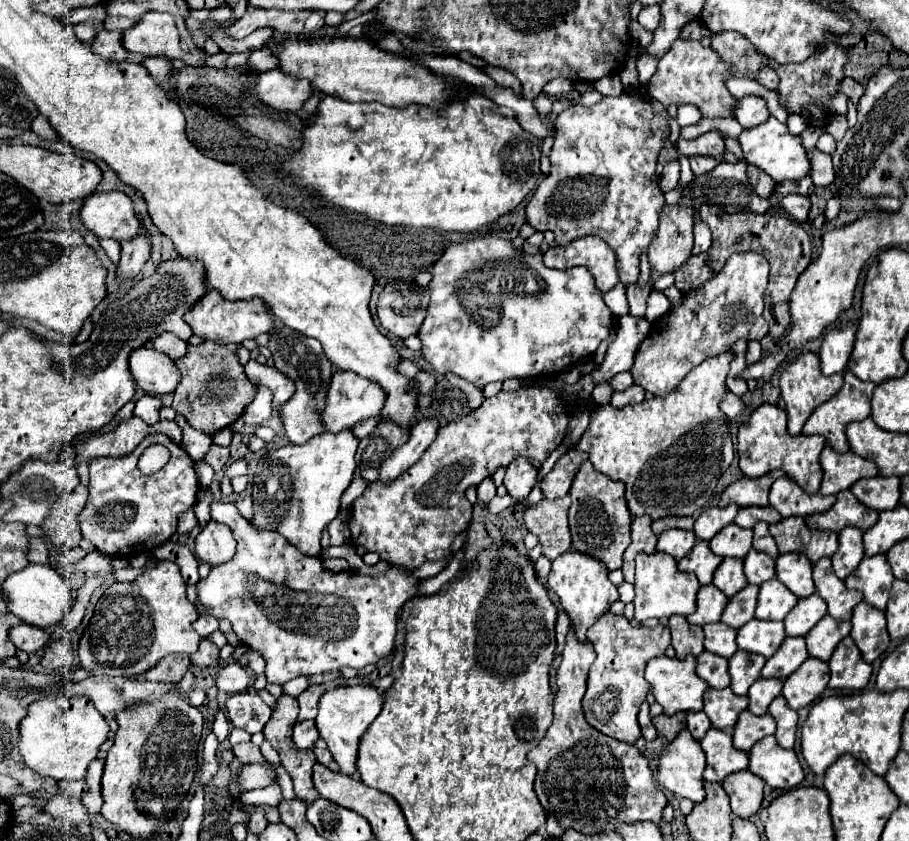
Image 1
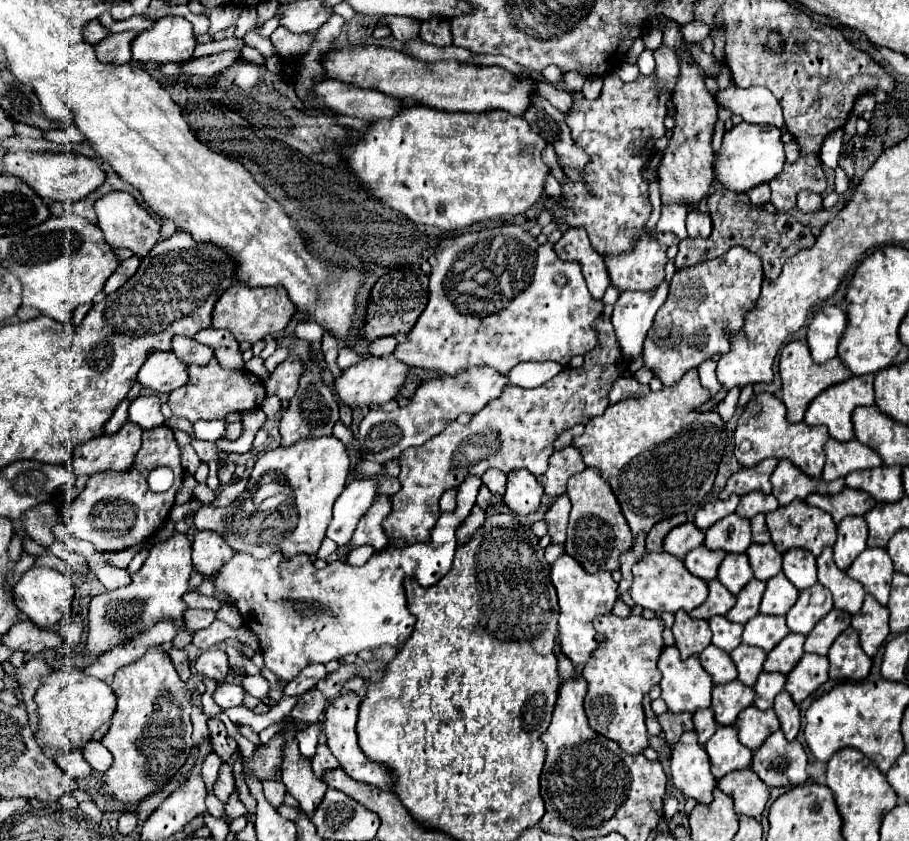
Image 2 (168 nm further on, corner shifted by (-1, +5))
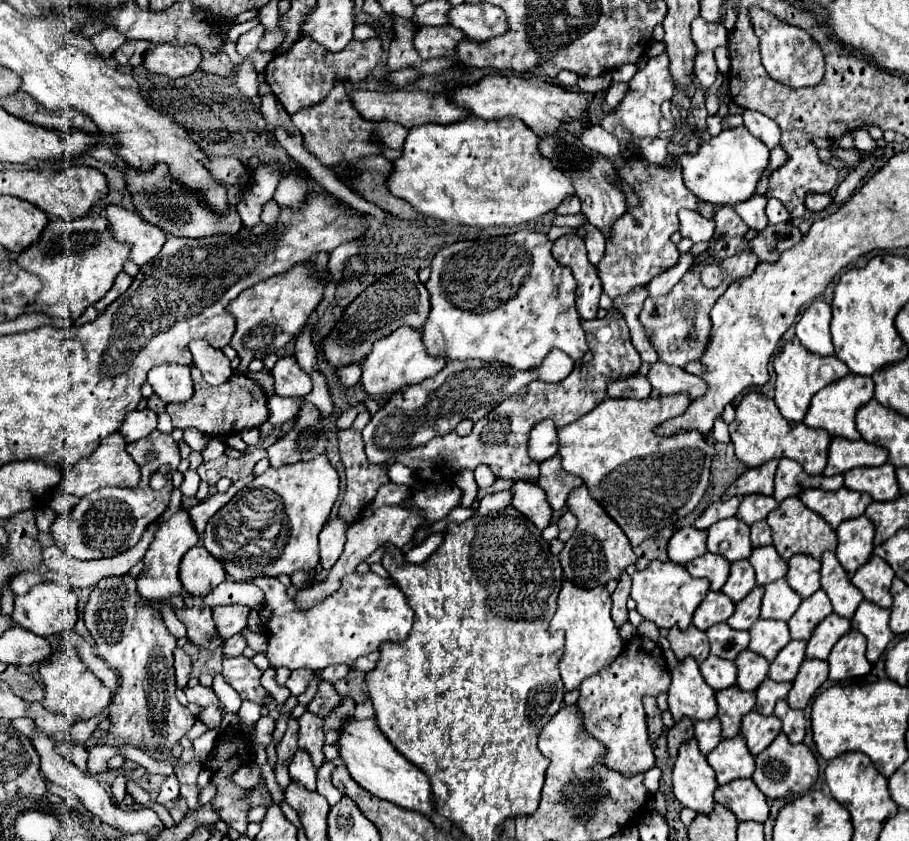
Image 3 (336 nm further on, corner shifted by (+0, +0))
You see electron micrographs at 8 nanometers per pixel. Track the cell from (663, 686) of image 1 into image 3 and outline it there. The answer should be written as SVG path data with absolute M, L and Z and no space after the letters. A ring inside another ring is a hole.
M692 657L672 667L670 675L672 683L668 689L668 709L676 721L682 717L704 721L716 715L714 689L704 681L698 663Z

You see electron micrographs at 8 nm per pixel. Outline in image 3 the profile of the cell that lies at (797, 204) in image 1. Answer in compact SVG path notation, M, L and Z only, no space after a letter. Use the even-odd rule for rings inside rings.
M808 193L806 195L806 209L808 211L822 211L822 209L826 209L828 205L830 205L830 201L832 201L832 197L830 195L820 195L820 193Z

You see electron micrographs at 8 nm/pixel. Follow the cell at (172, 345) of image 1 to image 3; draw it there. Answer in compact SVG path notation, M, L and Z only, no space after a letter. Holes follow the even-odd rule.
M190 341L190 351L194 357L194 365L202 371L202 377L210 385L220 385L228 381L228 377L234 373L230 367L230 359L212 345L204 341Z

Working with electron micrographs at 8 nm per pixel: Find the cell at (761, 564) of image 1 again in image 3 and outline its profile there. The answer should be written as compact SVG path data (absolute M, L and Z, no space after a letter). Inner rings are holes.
M772 545L756 547L752 549L752 555L748 559L756 571L756 585L768 585L780 577L786 575L788 565L778 555L778 551Z

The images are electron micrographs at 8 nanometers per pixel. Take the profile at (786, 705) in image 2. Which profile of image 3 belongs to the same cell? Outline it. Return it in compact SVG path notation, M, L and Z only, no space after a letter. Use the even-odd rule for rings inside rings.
M784 699L776 703L774 715L782 721L782 731L788 735L790 743L800 743L804 739L804 713L790 709Z

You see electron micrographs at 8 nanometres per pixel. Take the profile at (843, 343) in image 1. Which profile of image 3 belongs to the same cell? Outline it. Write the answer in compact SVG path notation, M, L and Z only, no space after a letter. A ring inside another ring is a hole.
M816 299L808 305L802 319L796 325L796 337L814 355L834 355L834 345L830 339L830 319L832 309L826 301Z

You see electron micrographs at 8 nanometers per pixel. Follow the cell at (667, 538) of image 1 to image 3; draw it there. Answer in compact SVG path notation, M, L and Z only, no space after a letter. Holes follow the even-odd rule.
M696 527L678 529L668 541L668 557L672 563L686 565L690 559L696 559L706 553L706 531Z

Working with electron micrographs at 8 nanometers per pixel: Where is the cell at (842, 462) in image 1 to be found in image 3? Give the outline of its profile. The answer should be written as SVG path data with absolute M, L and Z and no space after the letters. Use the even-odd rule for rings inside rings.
M834 437L828 449L828 465L824 469L826 477L846 473L856 467L878 467L884 465L888 451L884 447L872 445L864 439L848 441Z

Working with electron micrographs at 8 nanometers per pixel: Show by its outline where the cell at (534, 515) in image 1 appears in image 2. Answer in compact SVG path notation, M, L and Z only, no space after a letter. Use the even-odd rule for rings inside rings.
M563 494L559 496L553 506L547 510L545 514L545 522L549 526L549 534L553 544L563 544L565 542L565 530L567 530L567 520L569 520L569 510L571 510L571 502L569 498Z

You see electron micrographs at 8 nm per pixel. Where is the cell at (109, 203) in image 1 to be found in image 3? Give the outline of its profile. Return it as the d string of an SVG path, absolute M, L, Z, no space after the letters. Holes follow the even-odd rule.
M106 205L104 211L114 239L132 245L130 259L136 265L144 265L162 249L166 241L164 231L146 219L140 219L136 211L128 211L120 205Z

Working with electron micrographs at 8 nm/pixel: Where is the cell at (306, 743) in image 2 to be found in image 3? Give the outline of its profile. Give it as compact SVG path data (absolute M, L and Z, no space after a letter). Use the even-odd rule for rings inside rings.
M298 749L294 753L294 759L288 765L288 771L290 771L292 779L302 783L310 791L316 791L316 767L314 767L312 757L310 757L310 753L306 749Z

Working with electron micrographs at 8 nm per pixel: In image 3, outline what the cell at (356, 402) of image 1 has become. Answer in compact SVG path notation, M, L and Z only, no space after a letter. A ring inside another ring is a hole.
M400 327L400 331L374 343L372 353L362 361L360 381L370 397L390 397L404 387L422 383L424 379L436 375L442 367L444 359L432 359L432 355L424 351L424 345L420 345L420 331L408 331L406 327Z

